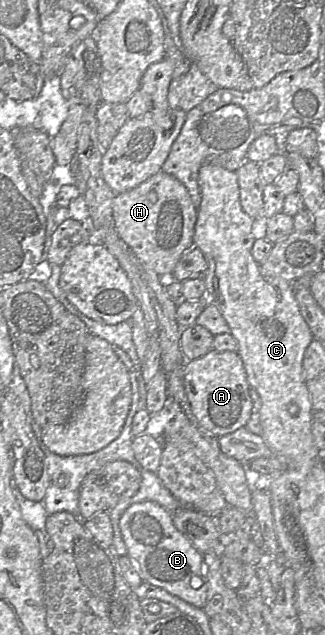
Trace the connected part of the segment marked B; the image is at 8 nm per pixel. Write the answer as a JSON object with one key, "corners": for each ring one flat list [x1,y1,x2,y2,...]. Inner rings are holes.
{"corners":[[155,502,131,505,119,521,127,556,135,563,144,582,162,588,187,603,203,609,207,600,208,565,203,555,173,524,171,512],[198,576,203,585,193,589,191,579]]}

